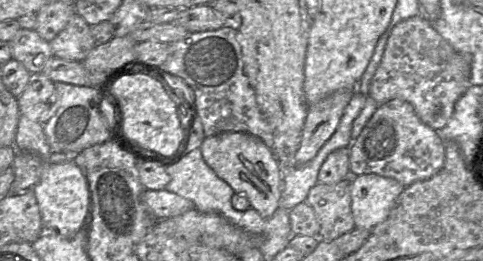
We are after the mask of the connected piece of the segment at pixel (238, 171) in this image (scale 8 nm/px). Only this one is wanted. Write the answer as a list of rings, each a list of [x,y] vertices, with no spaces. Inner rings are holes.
[[[222,132],[205,137],[200,150],[207,165],[235,193],[244,195],[250,208],[262,217],[271,216],[280,206],[282,191],[281,166],[273,152],[258,137],[245,132]]]

